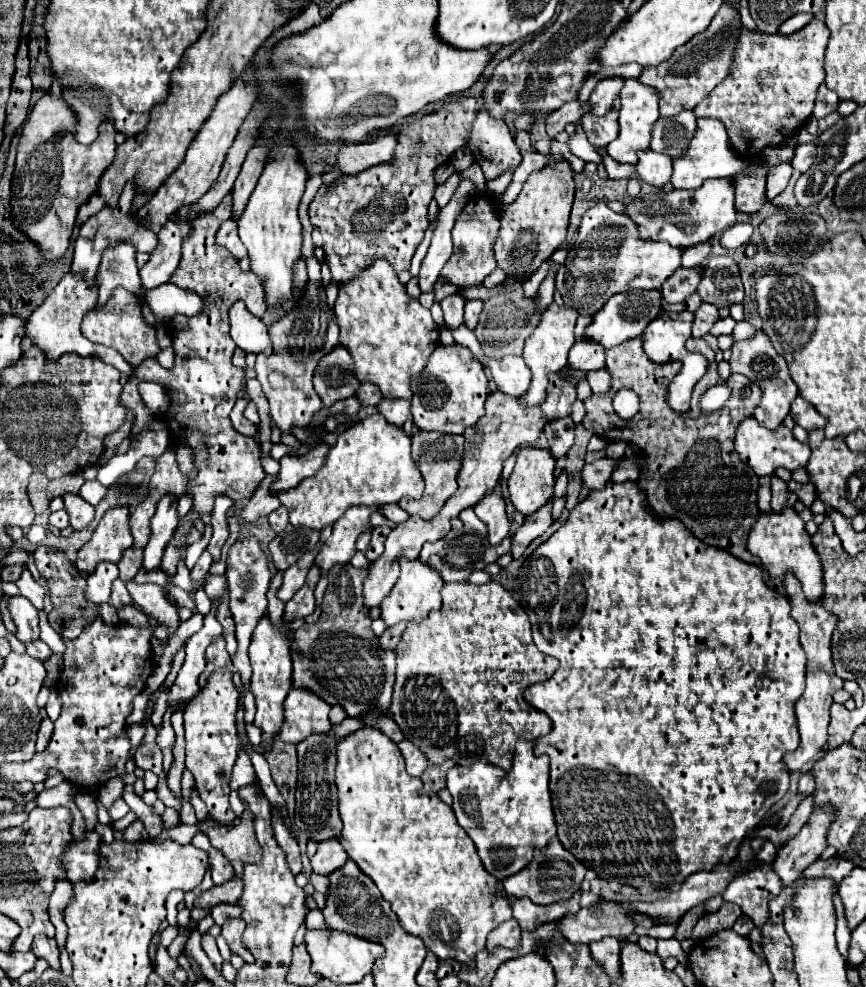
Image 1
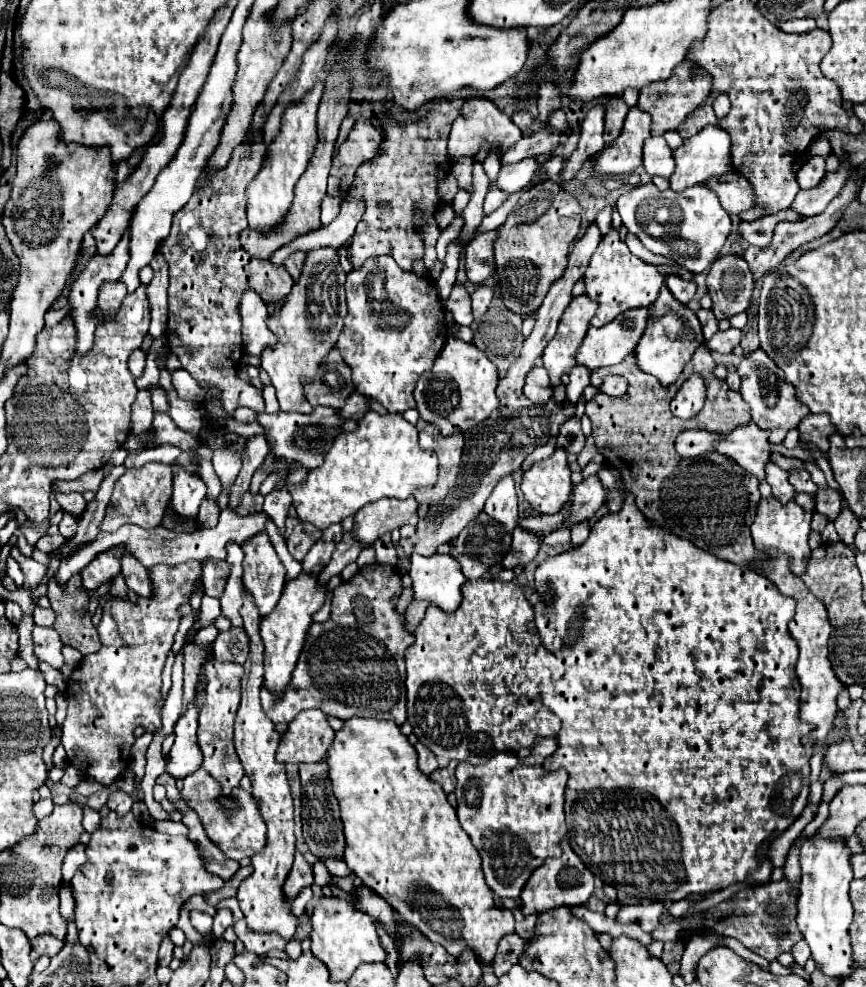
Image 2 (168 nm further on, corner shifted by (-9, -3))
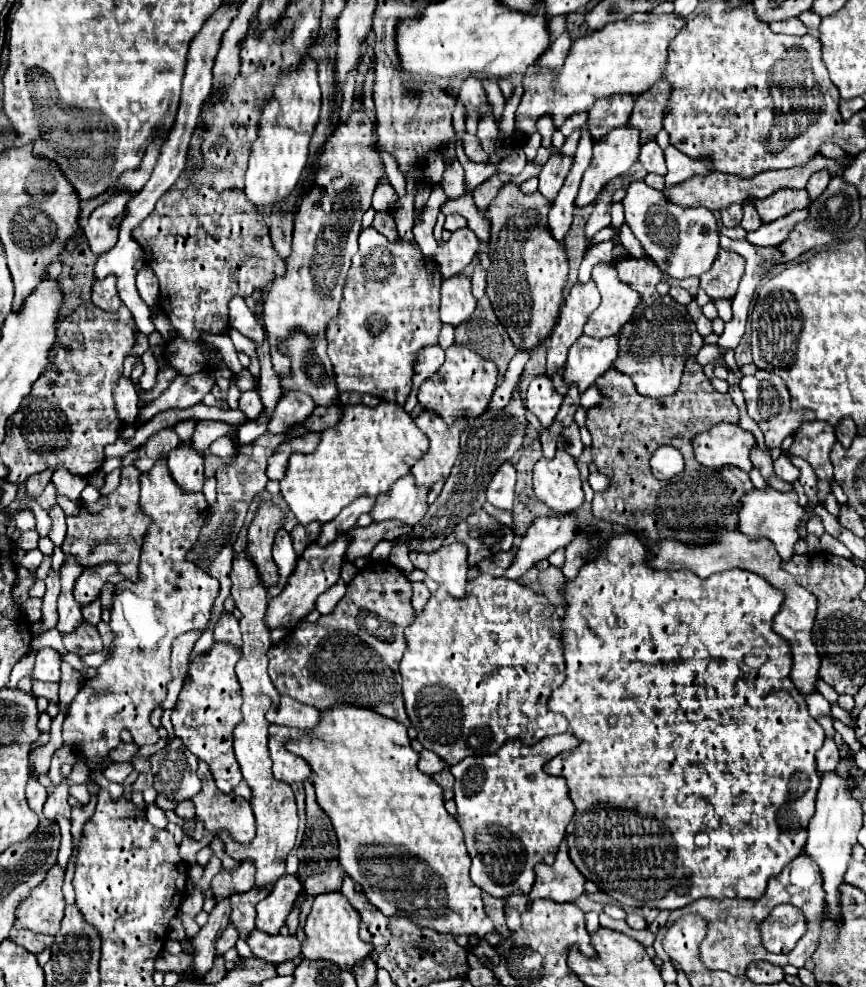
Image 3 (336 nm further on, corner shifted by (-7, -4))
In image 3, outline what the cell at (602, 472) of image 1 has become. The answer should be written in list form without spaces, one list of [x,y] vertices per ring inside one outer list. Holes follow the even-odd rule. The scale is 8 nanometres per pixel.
[[[574,512],[568,516],[536,518],[518,544],[516,558],[504,576],[518,580],[538,560],[548,558],[556,548],[566,548],[578,534],[578,518]]]

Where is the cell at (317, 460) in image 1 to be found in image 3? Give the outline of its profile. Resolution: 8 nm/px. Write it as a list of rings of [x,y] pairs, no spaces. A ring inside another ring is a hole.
[[[280,528],[280,530],[276,532],[272,556],[274,556],[274,562],[276,562],[278,568],[280,568],[280,576],[282,576],[280,582],[278,582],[274,588],[268,590],[272,596],[276,596],[276,594],[280,594],[280,590],[284,588],[284,584],[286,584],[288,576],[292,574],[292,570],[294,570],[294,566],[296,566],[296,560],[298,560],[296,552],[294,552],[294,548],[292,548],[292,538],[290,538],[290,534],[288,534],[284,528]]]

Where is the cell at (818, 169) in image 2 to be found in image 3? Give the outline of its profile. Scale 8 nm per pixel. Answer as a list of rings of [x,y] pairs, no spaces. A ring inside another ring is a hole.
[[[820,170],[820,172],[814,172],[814,174],[810,176],[808,186],[806,186],[806,192],[810,194],[810,200],[816,200],[816,198],[824,192],[824,188],[826,188],[828,180],[830,180],[828,170]]]

